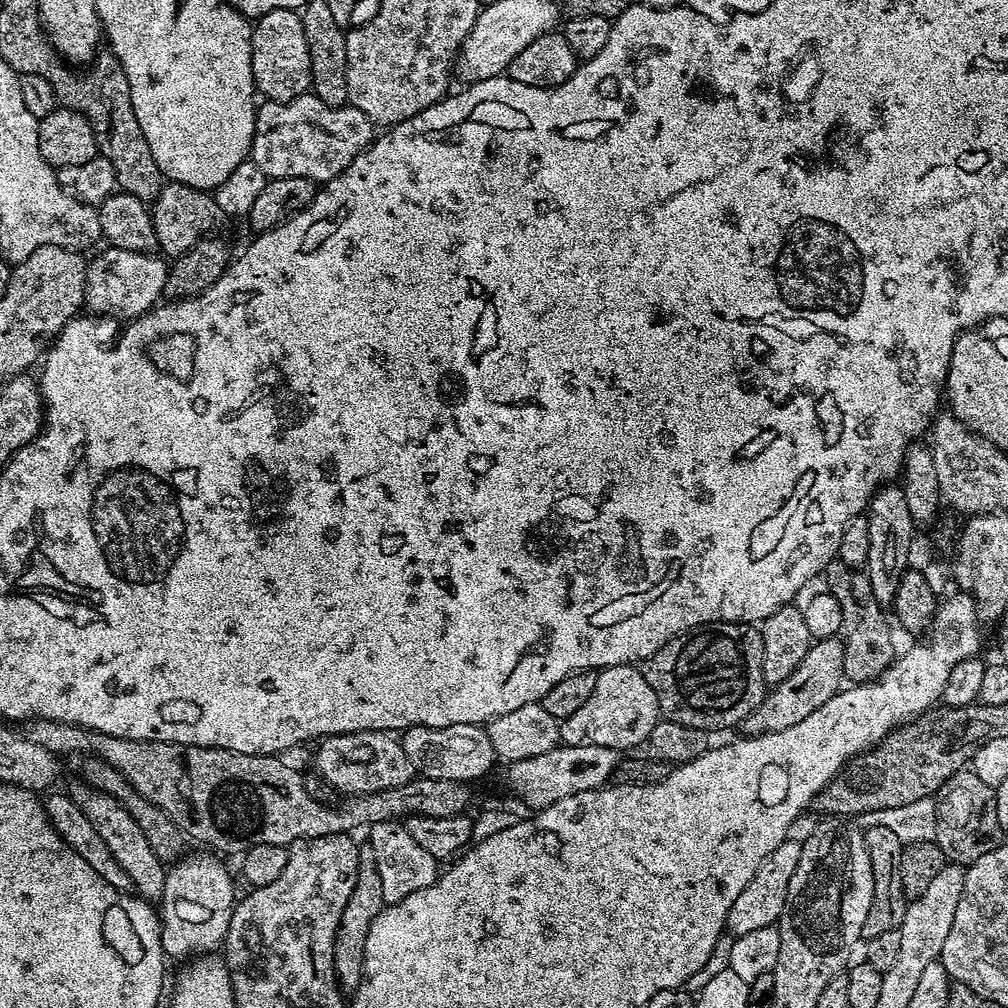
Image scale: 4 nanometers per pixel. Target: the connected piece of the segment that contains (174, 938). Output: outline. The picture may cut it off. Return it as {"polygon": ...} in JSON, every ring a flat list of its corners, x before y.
{"polygon":[[212,854,204,855,208,856,185,855,167,869,164,877,164,895,162,897,164,909,161,907,158,912,160,941,164,947,165,957,188,956,184,958,196,958,201,954,211,953,223,945,224,936,228,933,232,910,238,899,238,892,232,889,232,880,228,877,227,870,215,860,217,857]]}

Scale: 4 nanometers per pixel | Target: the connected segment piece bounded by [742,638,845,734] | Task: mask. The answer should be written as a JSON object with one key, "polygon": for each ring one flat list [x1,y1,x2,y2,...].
{"polygon":[[839,639,817,640,811,650,798,662,794,674,790,674,781,684,775,685,765,695,764,701,745,718,742,728,745,733,781,732,790,726,798,726,802,718,814,714,818,706,826,706,830,698,841,691,844,678,844,646]]}

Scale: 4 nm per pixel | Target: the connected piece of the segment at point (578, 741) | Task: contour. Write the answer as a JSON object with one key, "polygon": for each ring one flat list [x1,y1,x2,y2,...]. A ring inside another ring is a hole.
{"polygon":[[619,664,596,672,594,691,588,701,560,726,560,739,570,746,606,746,617,750,636,748,647,741,661,719,658,698,650,690,643,671,634,664]]}

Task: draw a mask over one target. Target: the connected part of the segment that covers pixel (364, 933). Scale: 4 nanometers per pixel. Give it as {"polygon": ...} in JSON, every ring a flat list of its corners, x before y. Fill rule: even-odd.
{"polygon":[[367,842,359,845,358,874,354,882,354,890,350,890,350,902,346,902,346,910,342,910,342,918,338,922,338,930,334,938,334,970,336,980,345,993,356,991,360,979,364,977,364,955,366,954,366,938,370,934,370,926,374,918,386,906,382,898,382,877,378,874,378,862,374,862,374,850]]}

